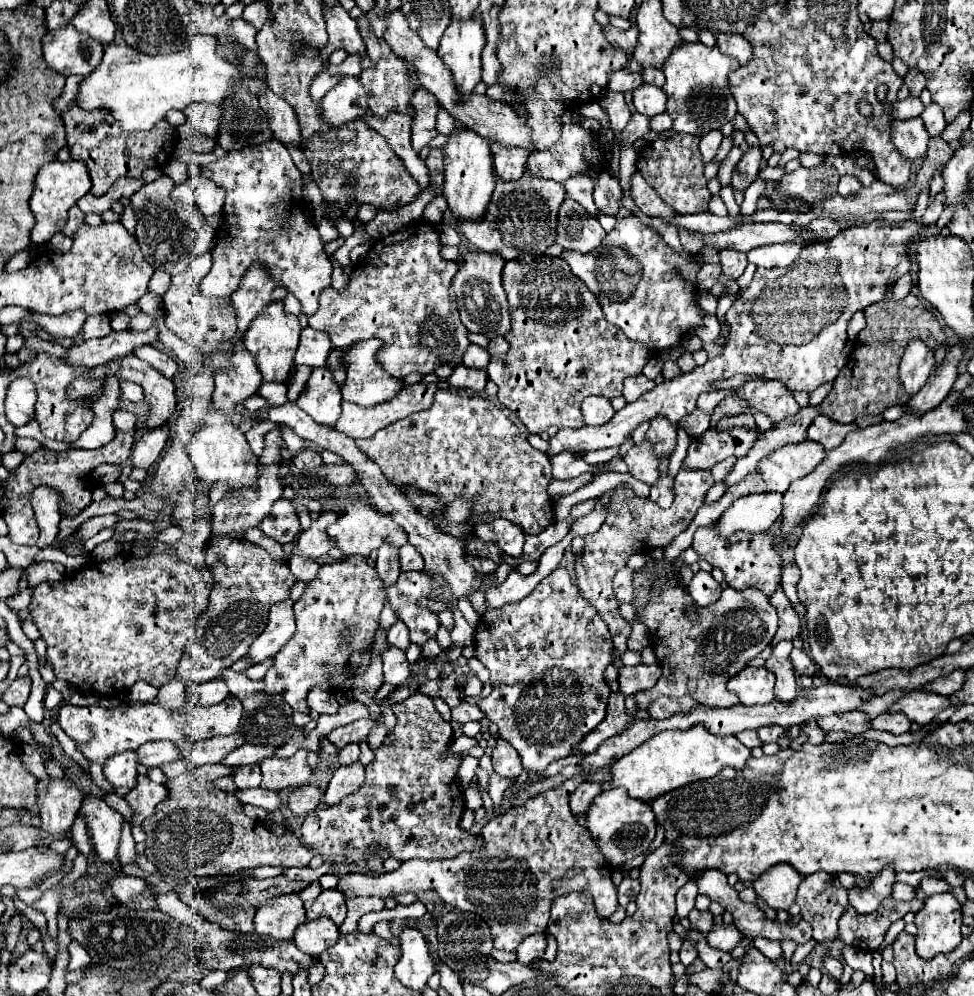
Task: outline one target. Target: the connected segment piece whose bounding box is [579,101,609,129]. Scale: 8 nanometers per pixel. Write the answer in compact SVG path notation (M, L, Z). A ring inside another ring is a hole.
M597 101L593 103L585 103L579 111L583 117L591 117L591 119L597 119L601 121L601 129L609 129L609 117L605 113L605 109L601 109L601 105Z

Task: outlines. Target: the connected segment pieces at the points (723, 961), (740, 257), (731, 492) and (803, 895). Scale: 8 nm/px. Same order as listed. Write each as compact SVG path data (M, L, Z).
M689 931L687 935L693 935L693 943L697 943L697 949L699 949L699 957L701 961L709 967L709 969L721 969L725 967L729 961L731 961L731 953L725 953L725 951L719 951L719 949L713 949L707 945L705 941L705 935L701 935L699 931Z
M725 249L719 253L721 255L721 267L723 267L723 275L727 277L741 277L745 267L747 267L747 255L741 251L733 251L733 249Z
M811 439L801 441L801 443L791 443L791 445L785 445L785 447L777 449L777 451L773 451L767 459L763 459L763 461L759 463L759 467L757 467L755 473L747 475L747 477L741 479L737 485L729 487L729 489L725 491L725 495L723 495L717 503L703 505L703 507L697 511L695 519L689 523L689 527L687 527L681 535L677 535L677 539L673 539L673 543L669 543L669 547L663 549L663 561L665 561L665 563L675 561L675 559L681 555L681 551L685 551L687 547L691 547L691 543L693 543L693 533L695 533L697 529L709 527L709 523L717 521L717 517L719 517L735 499L745 497L745 495L749 495L749 493L767 493L767 491L781 491L781 493L783 493L783 491L787 491L787 487L789 487L791 481L809 475L809 473L823 461L823 457L825 457L825 449L821 447L821 443L813 443Z
M813 873L803 877L799 891L797 891L797 905L801 907L801 917L811 923L813 927L813 939L821 945L829 945L837 939L837 927L839 919L845 913L845 907L849 907L847 889L839 883L837 875L827 873Z

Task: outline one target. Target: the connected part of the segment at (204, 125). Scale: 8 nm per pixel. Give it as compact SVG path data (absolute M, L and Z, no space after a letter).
M193 103L185 109L185 115L193 123L195 131L217 143L217 131L221 131L221 111L215 105Z

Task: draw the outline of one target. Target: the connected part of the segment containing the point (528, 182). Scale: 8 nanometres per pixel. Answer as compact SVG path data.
M525 173L517 181L497 181L491 203L481 223L461 223L459 231L481 251L499 253L505 261L515 259L515 251L543 255L557 239L557 211L565 199L563 185Z

